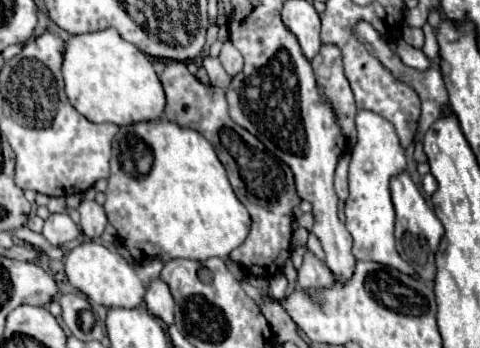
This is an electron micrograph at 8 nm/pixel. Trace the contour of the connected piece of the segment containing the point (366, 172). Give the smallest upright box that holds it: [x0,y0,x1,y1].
[344,109,418,279]

